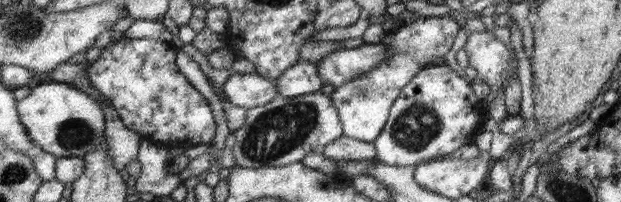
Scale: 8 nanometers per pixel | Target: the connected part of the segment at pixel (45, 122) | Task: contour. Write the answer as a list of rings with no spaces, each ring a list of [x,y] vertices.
[[[39,81],[30,94],[18,101],[18,110],[33,144],[57,158],[82,157],[106,138],[102,108],[92,96],[71,84]]]

